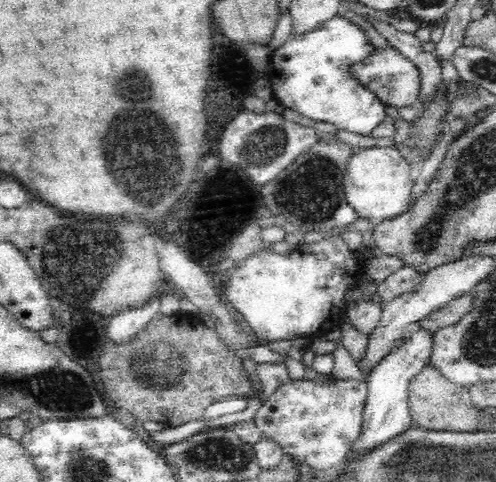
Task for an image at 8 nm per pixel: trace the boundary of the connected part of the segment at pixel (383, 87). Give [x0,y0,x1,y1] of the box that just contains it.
[350,45,421,108]

